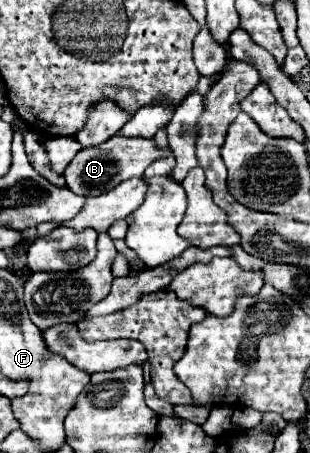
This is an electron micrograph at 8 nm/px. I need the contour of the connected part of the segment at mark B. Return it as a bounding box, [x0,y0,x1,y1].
[65,135,159,197]

